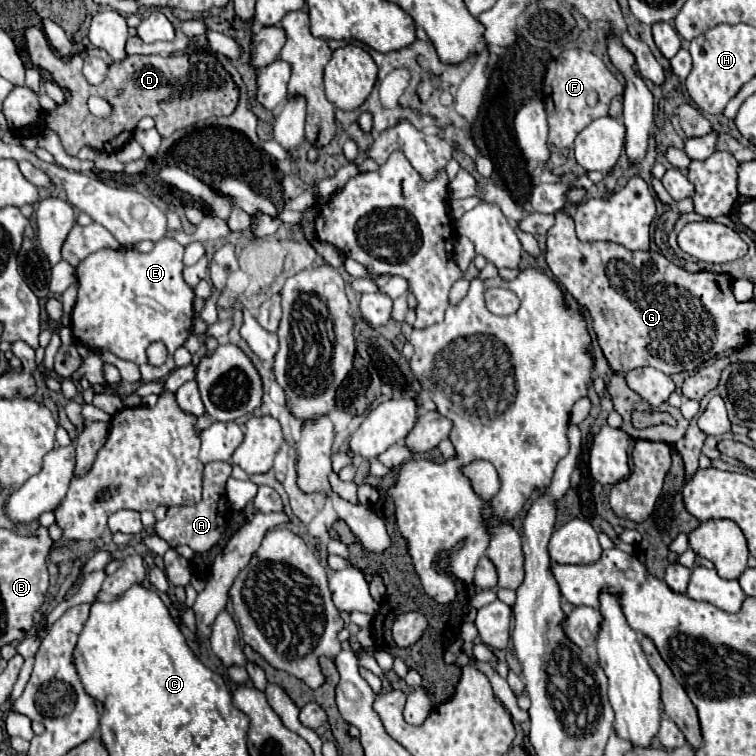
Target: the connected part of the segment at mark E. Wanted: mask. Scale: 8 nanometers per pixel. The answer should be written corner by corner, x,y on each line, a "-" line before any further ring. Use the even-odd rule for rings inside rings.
162,237
150,253
138,253
138,251
114,251
114,249
100,249
92,255
88,255
78,267
76,277
80,281
78,289
78,301
72,311
72,335
76,343
88,345
94,351
108,349
116,357
132,361
138,365
142,381
158,381
168,377
168,373
174,369
174,351
184,345
188,335
192,333
192,319
194,319
194,291
186,285
182,279
182,255
184,247
174,241
172,237
-
162,341
168,349
168,359
164,365
154,367
146,359
148,345

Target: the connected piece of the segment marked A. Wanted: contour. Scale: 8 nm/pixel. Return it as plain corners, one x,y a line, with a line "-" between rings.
206,463
204,467
204,499
190,507
170,507
164,521
154,523
154,535
164,539
170,547
188,545
196,553
212,549
224,533
226,521
230,517
230,507
226,501
226,479
230,477
230,463

